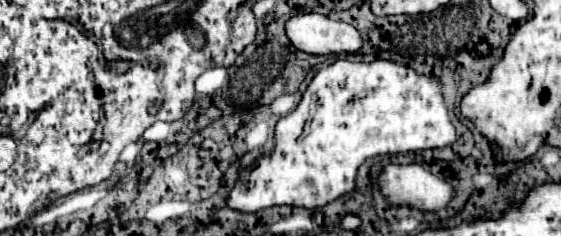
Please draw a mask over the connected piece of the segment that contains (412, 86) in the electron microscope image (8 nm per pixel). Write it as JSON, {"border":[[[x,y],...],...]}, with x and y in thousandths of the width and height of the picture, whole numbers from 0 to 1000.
{"border":[[[602,250],[595,258],[592,275],[581,275],[574,284],[560,335],[553,343],[549,360],[549,386],[560,394],[567,419],[563,419],[563,479],[553,513],[553,572],[524,572],[524,547],[520,547],[520,479],[503,496],[496,521],[492,521],[492,555],[488,555],[488,631],[481,657],[467,657],[456,674],[456,699],[446,716],[442,733],[442,775],[439,775],[439,809],[414,809],[403,843],[403,869],[410,886],[421,886],[421,894],[431,894],[431,903],[460,903],[474,877],[485,877],[485,869],[503,869],[503,835],[506,818],[517,826],[517,852],[553,852],[553,826],[549,818],[627,818],[631,792],[635,792],[635,750],[638,750],[638,708],[667,665],[667,657],[702,657],[702,648],[727,648],[727,640],[749,640],[749,631],[774,631],[774,623],[795,623],[795,614],[806,614],[813,597],[813,547],[802,513],[802,487],[799,487],[799,453],[795,453],[795,428],[791,428],[791,403],[788,403],[788,352],[777,318],[749,318],[745,301],[738,301],[734,284],[724,284],[717,267],[706,267],[706,258],[695,258],[695,250],[670,250],[670,258],[660,258],[660,267],[627,267],[620,250]]]}

